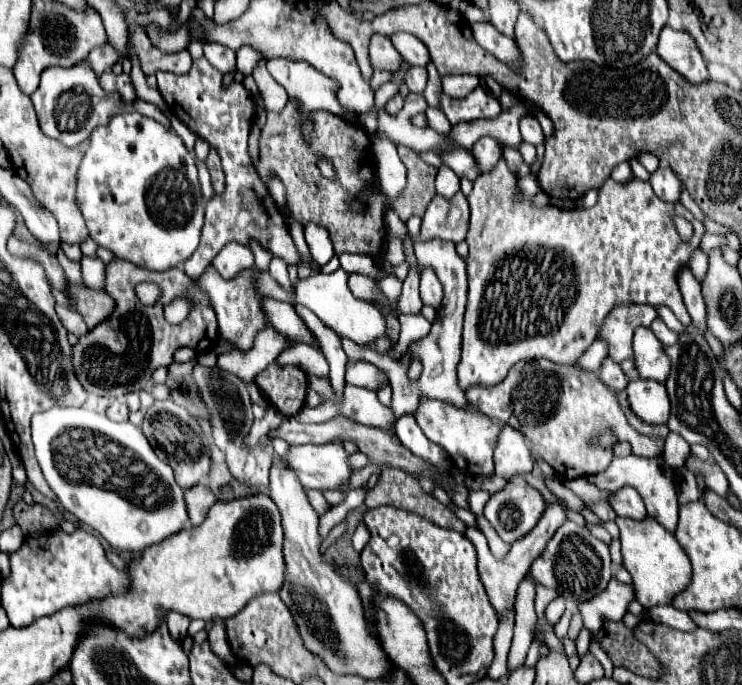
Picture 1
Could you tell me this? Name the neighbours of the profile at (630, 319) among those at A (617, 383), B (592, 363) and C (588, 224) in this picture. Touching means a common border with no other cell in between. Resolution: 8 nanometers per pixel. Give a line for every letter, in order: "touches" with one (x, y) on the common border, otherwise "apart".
A: touches (612, 359)
B: touches (604, 346)
C: touches (618, 305)

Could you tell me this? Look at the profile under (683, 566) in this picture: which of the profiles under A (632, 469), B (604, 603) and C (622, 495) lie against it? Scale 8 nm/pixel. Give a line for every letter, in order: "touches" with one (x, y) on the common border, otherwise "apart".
A: touches (661, 524)
B: touches (634, 591)
C: touches (632, 518)

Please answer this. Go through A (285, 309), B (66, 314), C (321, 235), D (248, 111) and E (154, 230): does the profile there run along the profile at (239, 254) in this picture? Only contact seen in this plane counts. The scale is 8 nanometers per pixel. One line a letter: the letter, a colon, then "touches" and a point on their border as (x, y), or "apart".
A: apart
B: apart
C: apart
D: touches (225, 244)
E: apart

